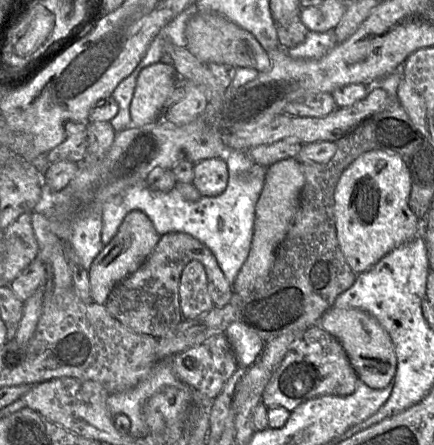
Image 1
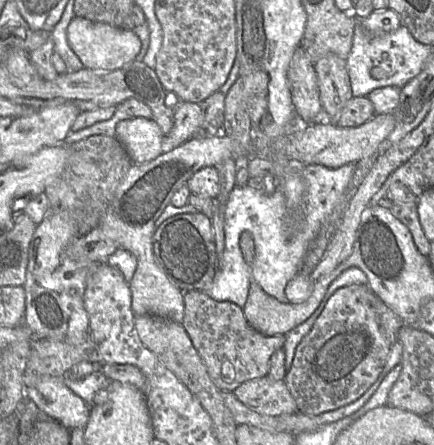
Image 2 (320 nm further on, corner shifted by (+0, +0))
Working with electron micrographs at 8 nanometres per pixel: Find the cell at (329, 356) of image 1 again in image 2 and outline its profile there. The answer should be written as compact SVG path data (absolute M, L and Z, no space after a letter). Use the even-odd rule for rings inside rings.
M352 284L339 288L327 300L312 329L295 349L284 382L295 400L297 411L316 416L346 406L360 398L382 371L402 320L369 288L367 284Z

